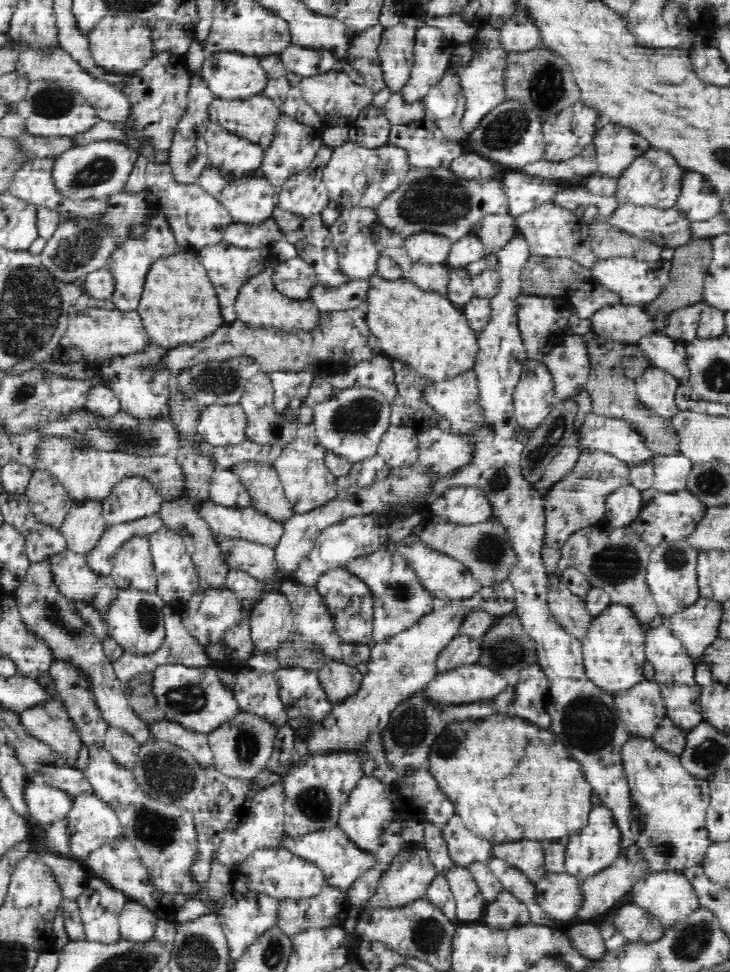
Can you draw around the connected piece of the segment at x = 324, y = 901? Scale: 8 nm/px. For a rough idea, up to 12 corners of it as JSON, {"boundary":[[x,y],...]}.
{"boundary":[[327,885],[315,897],[280,902],[278,928],[342,929],[346,892]]}

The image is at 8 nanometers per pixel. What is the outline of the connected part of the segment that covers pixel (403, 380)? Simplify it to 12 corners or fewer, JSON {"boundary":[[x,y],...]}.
{"boundary":[[405,363],[391,364],[397,389],[391,424],[417,432],[436,427],[420,400],[427,383]]}

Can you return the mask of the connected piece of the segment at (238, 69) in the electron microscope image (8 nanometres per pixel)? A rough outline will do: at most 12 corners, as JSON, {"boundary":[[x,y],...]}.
{"boundary":[[222,51],[203,76],[217,99],[264,92],[269,76],[258,57]]}

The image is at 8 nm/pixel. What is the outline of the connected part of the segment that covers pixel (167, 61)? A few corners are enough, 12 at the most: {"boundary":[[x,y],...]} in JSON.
{"boundary":[[162,50],[120,85],[124,120],[71,146],[112,141],[164,152],[186,111],[185,55]]}

